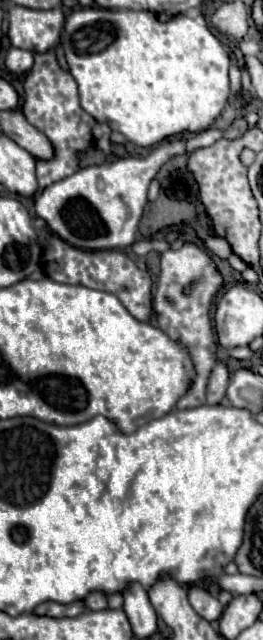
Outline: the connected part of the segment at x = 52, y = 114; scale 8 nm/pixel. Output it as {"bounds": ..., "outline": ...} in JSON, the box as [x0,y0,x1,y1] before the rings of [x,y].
{"bounds":[20,50,96,188],"outline":[[[48,50],[44,54],[34,54],[34,66],[32,70],[28,70],[24,78],[24,102],[20,110],[26,116],[26,120],[52,142],[56,150],[56,154],[50,160],[34,158],[40,188],[46,188],[52,182],[66,178],[68,174],[74,174],[80,168],[78,156],[92,148],[92,142],[94,142],[92,128],[96,120],[86,110],[82,110],[78,102],[76,80],[72,78],[70,72],[60,68],[54,50]]]}

